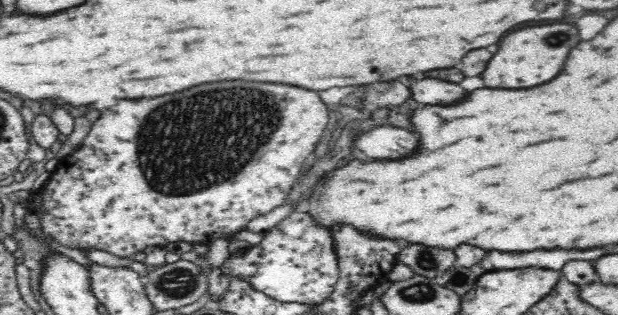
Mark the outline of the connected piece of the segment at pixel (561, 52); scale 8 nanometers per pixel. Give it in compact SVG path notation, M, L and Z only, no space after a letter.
M572 24L532 26L516 30L502 38L498 52L492 56L486 70L482 72L482 80L488 88L532 88L550 82L560 74L570 50L578 42L578 28Z

